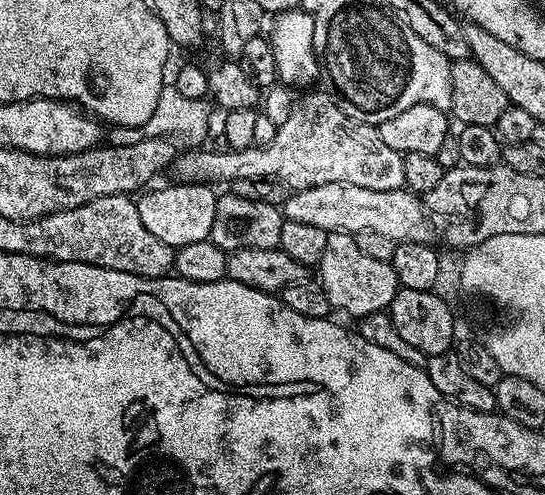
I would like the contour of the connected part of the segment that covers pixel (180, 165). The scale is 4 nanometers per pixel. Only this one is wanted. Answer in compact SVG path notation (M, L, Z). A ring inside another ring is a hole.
M305 92L302 96L294 97L293 107L291 112L287 112L287 124L277 127L275 132L275 140L271 140L271 144L266 146L248 146L242 150L231 150L228 148L220 148L221 150L201 150L205 148L185 148L176 155L176 158L171 165L171 173L177 178L178 183L184 184L187 182L200 182L202 184L218 184L217 182L225 182L231 184L235 180L259 180L260 178L274 178L285 183L290 191L306 190L307 188L315 188L319 184L335 184L336 182L350 182L351 184L359 184L359 188L375 188L376 190L400 190L405 185L403 180L403 156L399 152L395 152L395 148L391 148L388 144L383 144L383 139L379 137L379 132L376 126L366 126L358 124L354 118L349 118L347 112L343 112L343 108L339 108L336 97L332 93L324 92L325 94L309 94L313 92Z

